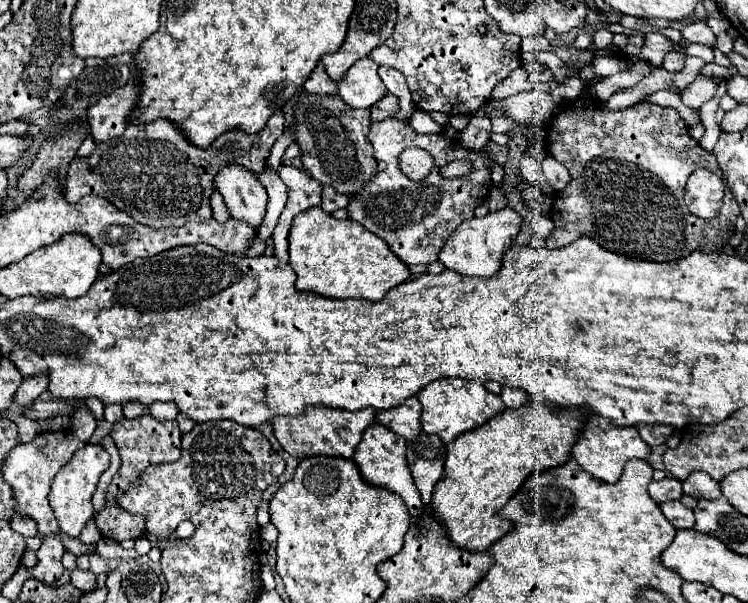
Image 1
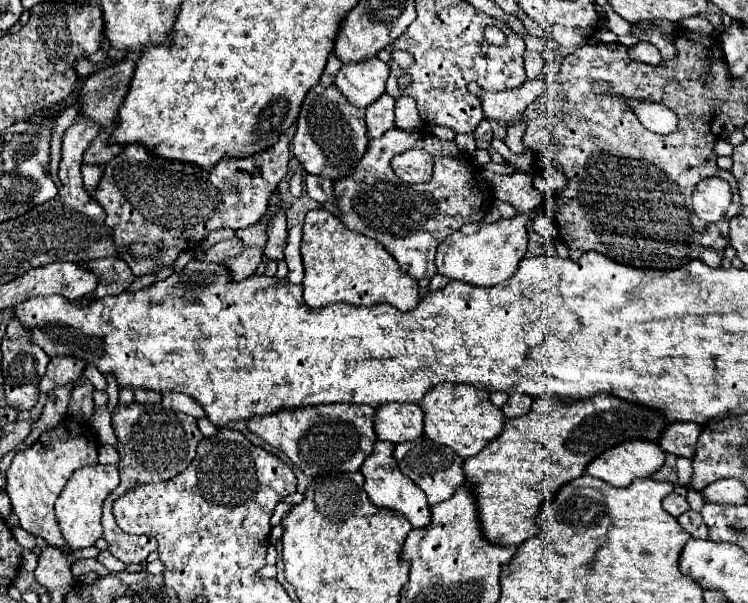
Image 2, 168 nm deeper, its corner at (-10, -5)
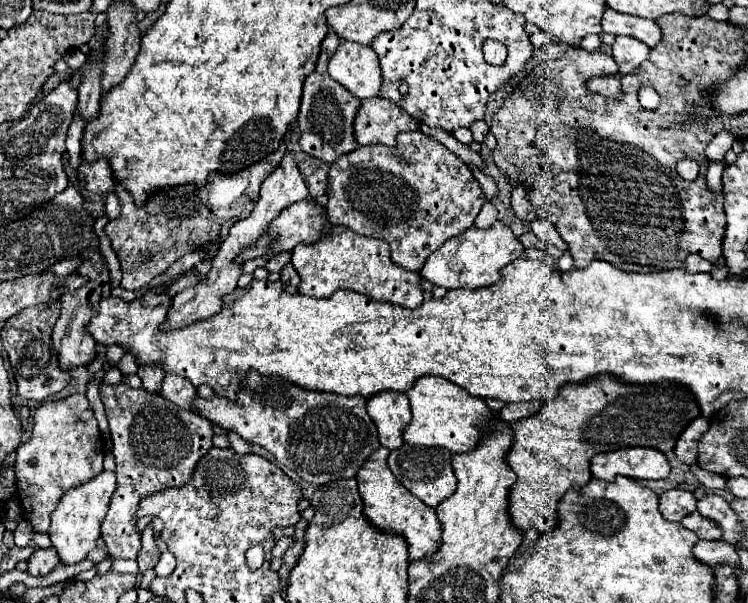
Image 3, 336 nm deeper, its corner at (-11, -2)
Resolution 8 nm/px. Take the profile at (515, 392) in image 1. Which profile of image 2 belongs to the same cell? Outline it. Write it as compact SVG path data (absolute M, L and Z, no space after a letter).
M521 393L519 395L511 395L509 401L501 407L501 411L505 413L507 419L521 417L521 415L525 415L525 413L531 411L531 403L533 403L533 399L527 397L527 395L521 395Z

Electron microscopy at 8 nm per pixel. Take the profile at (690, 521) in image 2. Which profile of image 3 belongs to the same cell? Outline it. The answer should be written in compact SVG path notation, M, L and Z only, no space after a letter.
M692 512L690 516L686 516L682 520L682 526L692 530L694 534L698 534L698 538L702 538L702 540L718 540L722 536L722 530L718 526L714 526L712 520L700 516L698 512Z

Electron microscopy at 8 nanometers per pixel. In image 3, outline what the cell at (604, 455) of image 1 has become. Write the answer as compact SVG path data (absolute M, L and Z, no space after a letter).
M620 448L606 454L596 454L590 462L594 478L612 482L616 476L628 478L668 478L670 466L660 450L652 448Z

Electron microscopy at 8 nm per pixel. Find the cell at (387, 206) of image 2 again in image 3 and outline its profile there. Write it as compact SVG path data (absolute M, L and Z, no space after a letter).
M420 130L398 134L396 146L360 146L350 154L340 156L328 172L326 212L330 222L344 224L362 236L386 240L390 244L392 262L410 272L420 272L426 258L438 250L440 244L470 228L484 202L486 196L470 168L444 144L422 134Z

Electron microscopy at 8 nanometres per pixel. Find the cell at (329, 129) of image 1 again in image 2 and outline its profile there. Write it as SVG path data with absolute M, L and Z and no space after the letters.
M317 83L309 89L301 113L297 119L297 133L293 137L293 155L301 161L307 173L327 175L329 179L339 179L351 173L367 151L367 131L365 131L365 109L359 109L345 101L343 93L333 87L323 87Z

